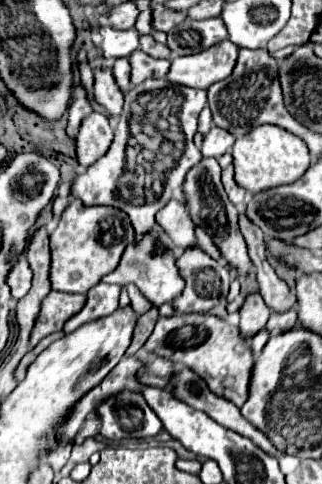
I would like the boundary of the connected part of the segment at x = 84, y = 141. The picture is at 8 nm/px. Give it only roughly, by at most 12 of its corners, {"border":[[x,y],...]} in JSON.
{"border":[[90,113],[76,137],[82,167],[106,155],[114,131],[100,113]]}

